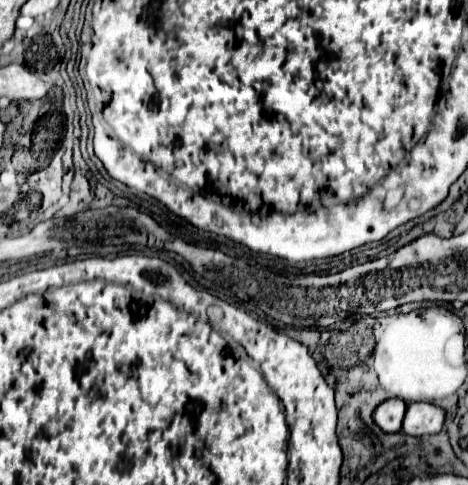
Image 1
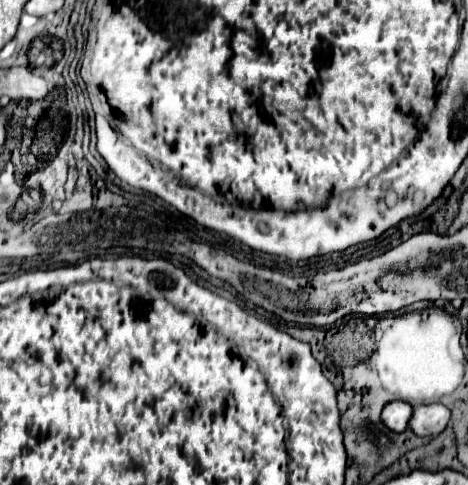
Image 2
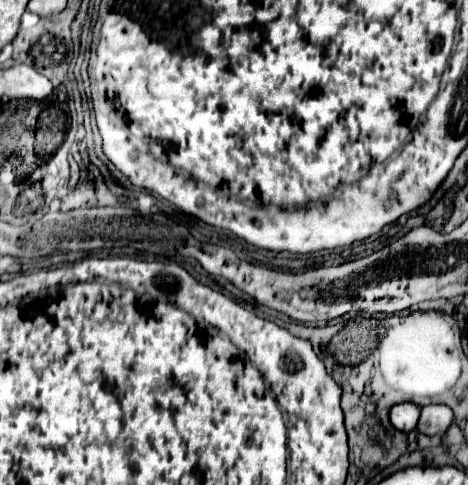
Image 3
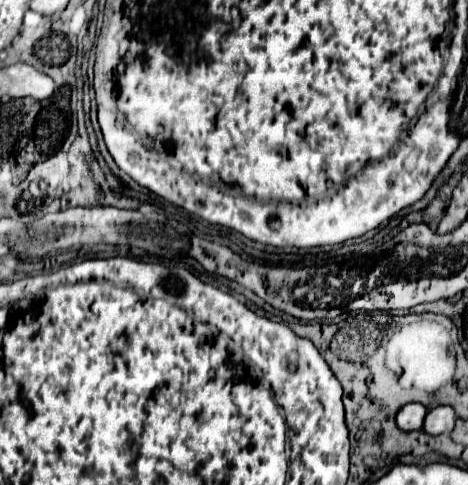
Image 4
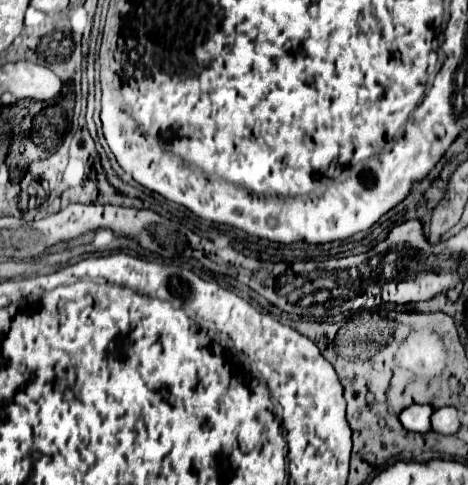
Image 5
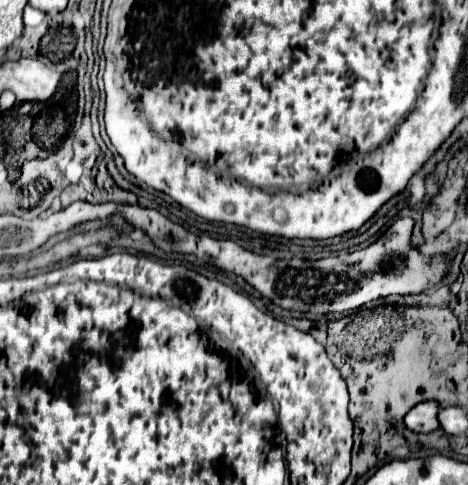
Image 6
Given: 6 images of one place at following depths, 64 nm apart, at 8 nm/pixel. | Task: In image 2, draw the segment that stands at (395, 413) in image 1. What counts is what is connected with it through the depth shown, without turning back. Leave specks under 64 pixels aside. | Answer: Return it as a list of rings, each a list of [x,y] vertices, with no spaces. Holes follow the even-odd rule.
[[[388,402],[382,410],[382,422],[392,432],[404,432],[408,428],[408,416],[412,416],[412,406],[406,402]]]

